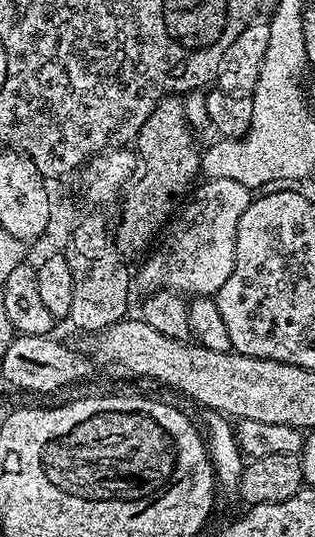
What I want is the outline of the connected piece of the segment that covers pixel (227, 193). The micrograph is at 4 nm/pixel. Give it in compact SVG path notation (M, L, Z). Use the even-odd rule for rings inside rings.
M207 179L202 183L204 185L194 190L190 200L162 230L163 246L146 258L148 261L140 267L139 273L137 269L137 285L143 291L173 289L180 295L210 296L225 287L225 279L233 275L237 223L241 223L241 215L245 215L245 207L249 207L253 199L252 190L233 179Z

